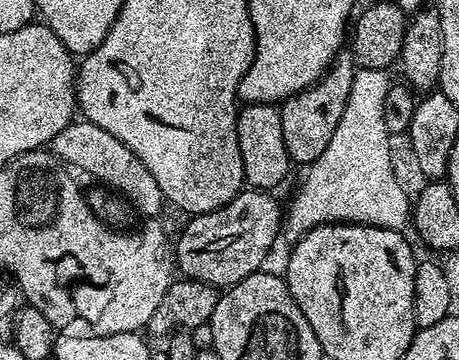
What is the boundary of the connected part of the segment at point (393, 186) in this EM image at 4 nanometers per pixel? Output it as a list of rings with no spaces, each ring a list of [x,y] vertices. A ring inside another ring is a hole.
[[[366,67],[360,68],[356,77],[353,78],[351,81],[351,97],[347,97],[347,109],[343,109],[343,117],[339,117],[339,126],[335,128],[335,134],[331,137],[331,142],[327,145],[327,149],[323,149],[323,153],[319,153],[319,157],[317,160],[311,164],[308,164],[307,170],[309,171],[305,175],[305,180],[301,183],[301,189],[298,191],[297,196],[293,199],[293,204],[290,207],[287,207],[287,218],[284,220],[283,223],[283,231],[284,234],[287,236],[290,235],[290,240],[296,241],[301,238],[302,235],[305,235],[311,230],[313,227],[318,227],[320,223],[362,223],[365,227],[382,227],[383,229],[391,229],[392,231],[400,231],[404,232],[406,228],[410,226],[411,223],[411,195],[407,192],[404,192],[403,189],[399,187],[399,183],[395,179],[395,173],[392,171],[392,155],[391,149],[389,148],[389,139],[391,136],[391,132],[387,129],[386,122],[383,121],[383,100],[387,98],[387,89],[389,88],[391,82],[391,76],[389,76],[390,72],[388,70],[380,71],[379,69],[367,69]]]

